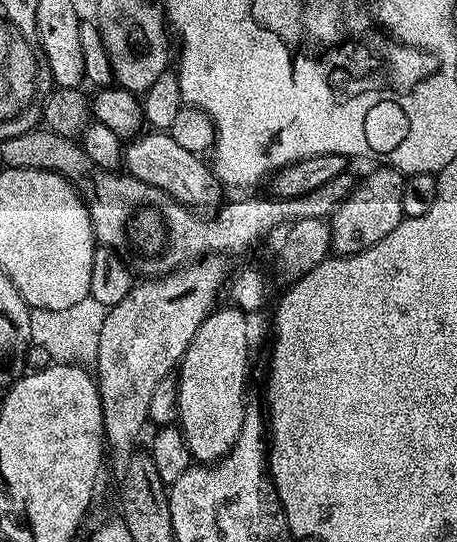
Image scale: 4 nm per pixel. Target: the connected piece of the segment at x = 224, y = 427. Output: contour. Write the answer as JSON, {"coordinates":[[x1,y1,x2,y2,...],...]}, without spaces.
{"coordinates":[[237,308,229,309,211,311,204,324,196,328,196,336,192,336,192,344,188,344,176,371,176,426,182,431,191,459,198,464,217,463,230,451,247,411,250,330,246,327,247,315]]}

